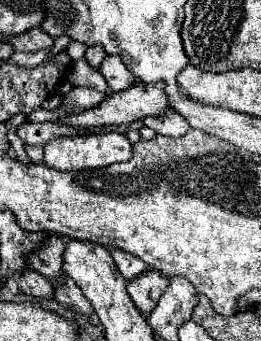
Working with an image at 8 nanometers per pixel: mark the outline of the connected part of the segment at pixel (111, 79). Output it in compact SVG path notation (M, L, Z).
M106 55L102 61L102 67L98 71L104 75L104 79L112 91L128 89L136 81L134 75L124 67L122 59L118 59L118 55Z

